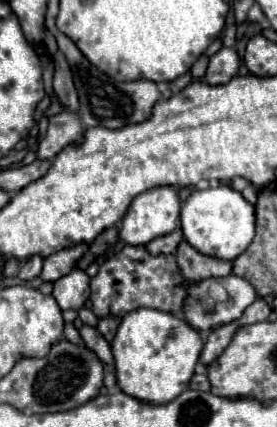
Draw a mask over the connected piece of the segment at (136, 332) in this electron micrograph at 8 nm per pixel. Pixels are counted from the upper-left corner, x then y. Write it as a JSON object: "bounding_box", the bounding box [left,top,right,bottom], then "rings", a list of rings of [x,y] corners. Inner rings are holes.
{"bounding_box":[111,309,203,401],"rings":[[[135,309],[121,319],[111,345],[117,383],[121,391],[131,397],[139,397],[141,401],[173,401],[179,393],[183,393],[183,389],[189,387],[201,349],[203,341],[199,333],[187,325],[187,321],[157,309]]]}

